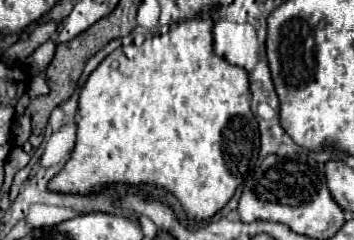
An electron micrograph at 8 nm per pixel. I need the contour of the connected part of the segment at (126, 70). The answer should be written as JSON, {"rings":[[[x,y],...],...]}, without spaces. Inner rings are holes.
{"rings":[[[197,16],[185,22],[179,22],[177,28],[169,30],[169,34],[165,36],[155,35],[141,44],[129,44],[129,46],[119,46],[117,50],[113,50],[85,80],[85,84],[81,84],[79,88],[79,122],[77,122],[77,140],[75,140],[75,148],[71,152],[71,158],[67,160],[67,164],[63,166],[63,170],[53,176],[47,184],[47,190],[51,192],[61,192],[61,194],[97,194],[101,192],[101,188],[111,186],[111,184],[155,184],[157,188],[163,188],[167,192],[171,192],[179,204],[183,206],[183,210],[187,212],[187,220],[193,222],[201,222],[211,218],[215,212],[219,212],[235,194],[237,186],[243,182],[243,174],[249,172],[249,162],[255,154],[259,154],[259,128],[257,128],[257,120],[251,112],[251,92],[249,92],[249,76],[243,68],[239,66],[231,66],[225,58],[217,56],[213,52],[213,38],[211,38],[211,28],[213,28],[213,20],[209,16]]]}

